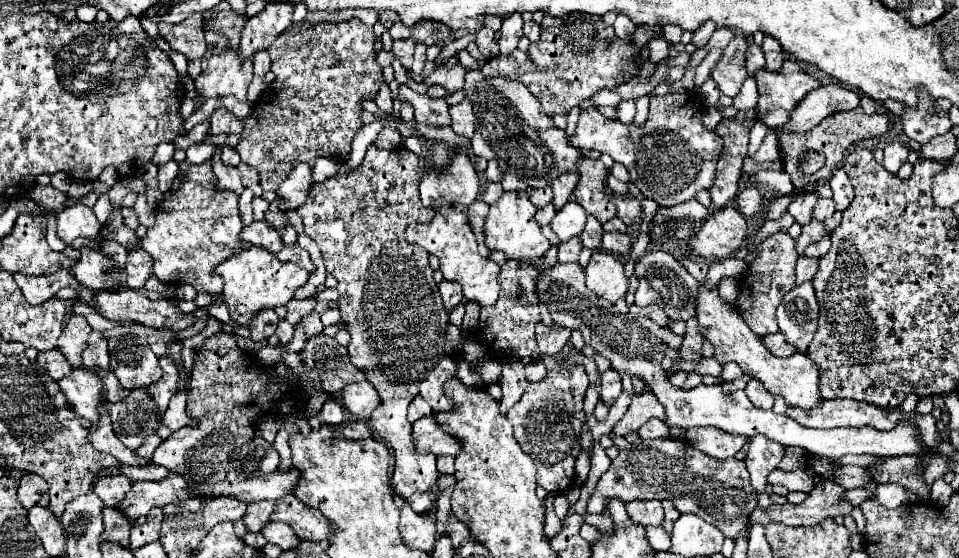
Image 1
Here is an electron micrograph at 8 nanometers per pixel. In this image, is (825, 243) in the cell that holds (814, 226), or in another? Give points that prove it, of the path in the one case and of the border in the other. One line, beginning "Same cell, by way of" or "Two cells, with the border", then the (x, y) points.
Two cells, with the border (804, 256), (805, 249), (811, 243), (821, 240), (825, 235), (828, 234)

